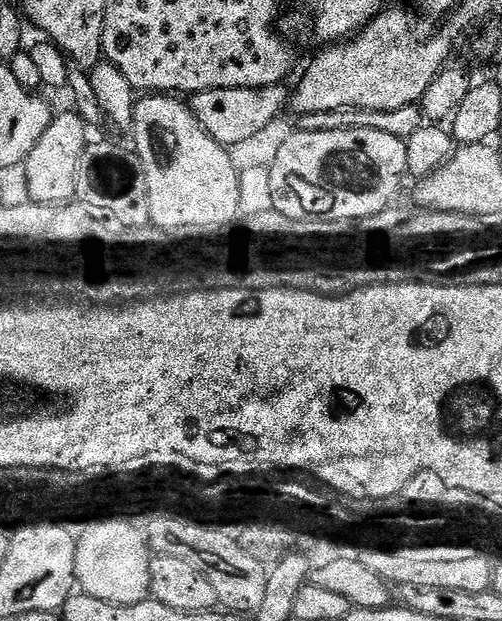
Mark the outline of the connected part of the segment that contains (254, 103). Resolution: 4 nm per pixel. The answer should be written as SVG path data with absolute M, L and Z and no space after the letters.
M281 85L262 86L261 88L219 88L202 90L191 97L190 107L198 122L218 143L231 146L253 137L258 130L265 129L274 122L286 108L286 92Z

